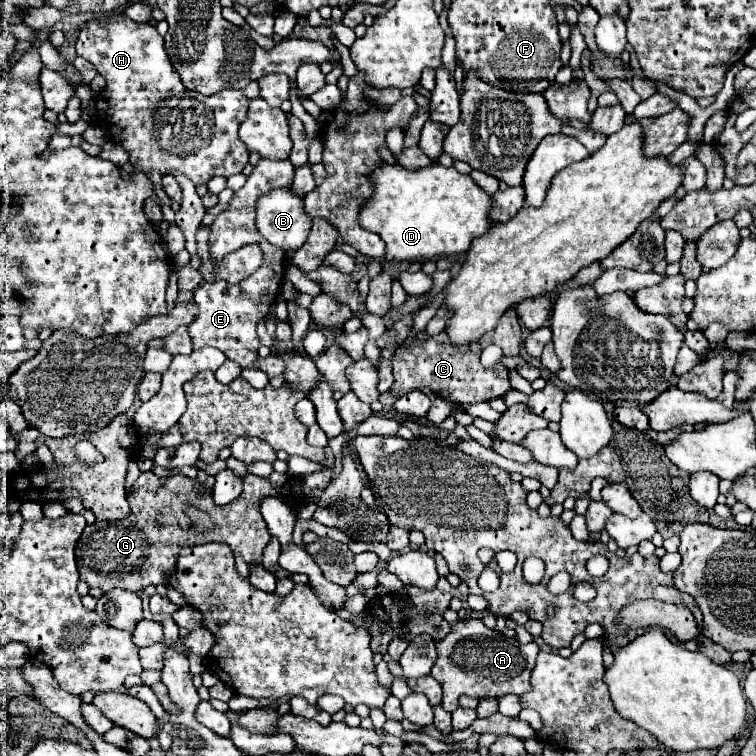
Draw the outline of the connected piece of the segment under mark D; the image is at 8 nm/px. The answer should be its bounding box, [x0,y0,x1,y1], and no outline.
[361,163,493,261]

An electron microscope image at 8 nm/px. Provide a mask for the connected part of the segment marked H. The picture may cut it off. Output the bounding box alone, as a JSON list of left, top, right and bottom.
[75,13,249,185]

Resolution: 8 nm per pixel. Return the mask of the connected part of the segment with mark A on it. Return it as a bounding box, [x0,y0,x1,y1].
[431,619,539,711]

